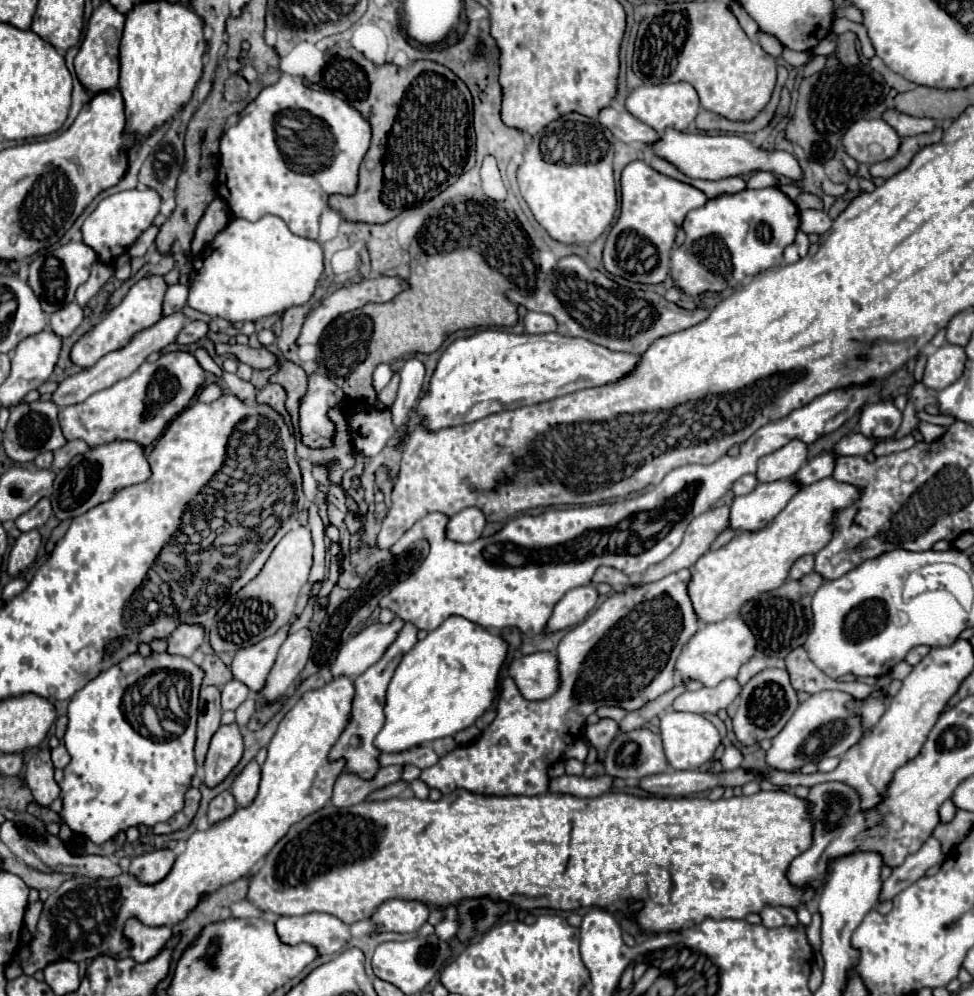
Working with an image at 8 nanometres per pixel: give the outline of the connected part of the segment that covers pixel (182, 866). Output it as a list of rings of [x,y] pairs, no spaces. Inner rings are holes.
[[[337,677],[337,679],[329,681],[323,689],[307,691],[299,699],[299,703],[283,717],[277,733],[273,735],[273,739],[267,747],[269,755],[267,755],[265,765],[261,767],[261,785],[259,785],[259,793],[257,793],[255,801],[245,809],[237,809],[225,821],[211,825],[207,831],[195,831],[187,839],[187,849],[177,857],[171,873],[161,883],[141,885],[135,877],[131,877],[127,873],[113,877],[113,879],[73,877],[73,879],[65,881],[43,903],[41,919],[39,919],[37,931],[31,941],[31,957],[23,965],[23,973],[33,975],[35,971],[43,969],[47,963],[53,963],[57,959],[69,959],[69,961],[79,963],[79,961],[95,959],[99,953],[109,953],[109,951],[113,955],[123,953],[125,949],[129,949],[129,943],[123,937],[121,929],[129,917],[137,917],[141,923],[149,925],[149,927],[157,927],[157,925],[173,927],[175,923],[181,923],[187,917],[187,913],[197,905],[197,901],[203,893],[215,891],[221,885],[233,883],[239,877],[243,877],[245,873],[249,873],[257,865],[257,861],[263,859],[273,849],[273,845],[289,831],[289,827],[293,823],[299,823],[313,811],[319,811],[329,801],[333,783],[343,771],[343,761],[331,763],[327,759],[327,755],[347,725],[353,693],[355,693],[355,689],[353,689],[353,683],[349,677]]]

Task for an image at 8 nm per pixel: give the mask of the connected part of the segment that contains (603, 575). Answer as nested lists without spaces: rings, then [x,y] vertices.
[[[599,567],[597,571],[595,571],[595,575],[593,575],[593,579],[591,579],[591,583],[609,583],[611,587],[619,587],[619,585],[623,585],[623,583],[629,583],[629,577],[627,575],[623,575],[621,571],[617,571],[617,569],[613,569],[613,567]]]

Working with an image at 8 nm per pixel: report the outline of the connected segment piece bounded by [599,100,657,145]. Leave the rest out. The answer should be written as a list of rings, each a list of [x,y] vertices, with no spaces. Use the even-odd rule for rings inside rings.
[[[613,100],[607,109],[601,111],[599,123],[605,125],[619,141],[623,143],[641,143],[649,145],[653,139],[657,139],[657,131],[649,125],[641,123],[637,117],[633,117],[625,108],[625,100]]]

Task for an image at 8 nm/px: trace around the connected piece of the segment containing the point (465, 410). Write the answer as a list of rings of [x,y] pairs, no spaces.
[[[485,329],[473,337],[457,339],[447,347],[431,377],[429,393],[419,401],[409,419],[409,429],[413,431],[421,419],[427,419],[427,427],[437,431],[471,423],[505,409],[551,401],[579,389],[617,383],[617,379],[623,379],[637,367],[637,359],[641,357],[609,351],[587,339],[563,337],[559,333],[517,335]]]

